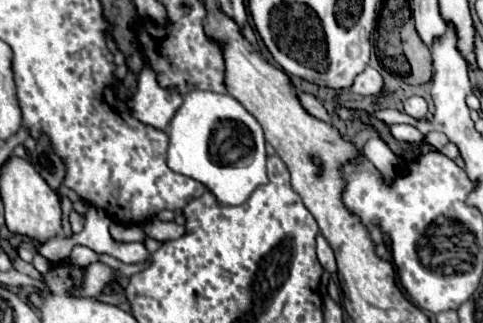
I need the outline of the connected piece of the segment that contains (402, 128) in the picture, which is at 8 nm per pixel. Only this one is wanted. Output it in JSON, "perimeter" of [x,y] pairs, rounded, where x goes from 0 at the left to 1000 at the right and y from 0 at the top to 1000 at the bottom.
{"perimeter":[[[801,387],[805,412],[822,430],[822,437],[843,437],[843,443],[859,443],[859,437],[876,437],[876,418],[851,393],[851,387]]]}

